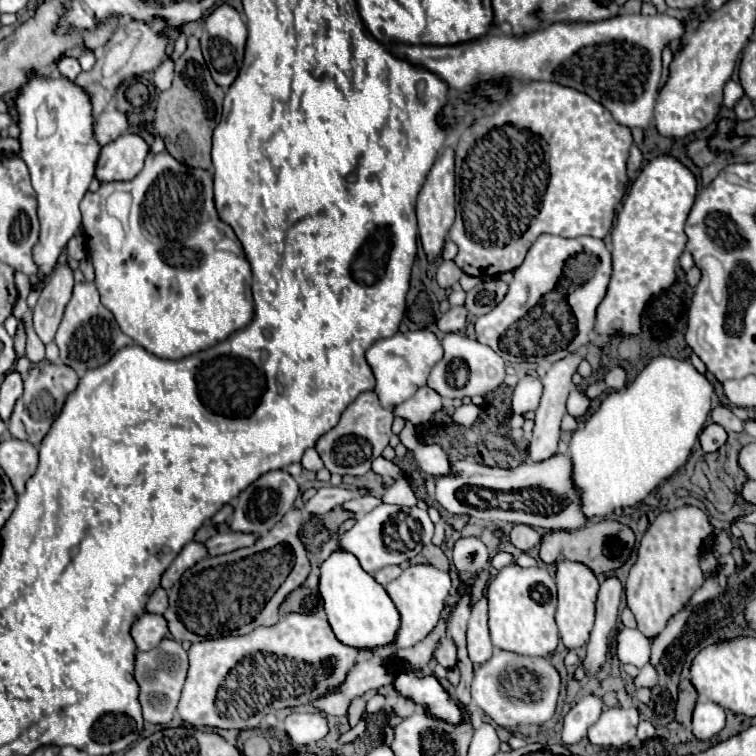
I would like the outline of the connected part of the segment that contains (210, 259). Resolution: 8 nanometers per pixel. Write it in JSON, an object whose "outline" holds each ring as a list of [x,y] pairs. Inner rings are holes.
{"outline":[[[149,152],[147,160],[145,160],[145,168],[143,168],[133,180],[129,180],[129,182],[109,182],[109,184],[101,184],[101,188],[99,188],[97,192],[87,192],[85,198],[83,198],[83,202],[81,202],[81,214],[83,214],[85,234],[87,234],[89,256],[91,256],[91,262],[93,262],[93,266],[95,266],[95,284],[97,284],[97,288],[99,288],[101,302],[103,302],[105,308],[109,308],[109,310],[113,312],[113,316],[115,316],[119,328],[121,328],[127,336],[131,336],[131,338],[135,340],[135,344],[147,348],[147,352],[151,352],[151,354],[155,354],[155,356],[159,356],[159,358],[179,360],[179,358],[185,358],[185,356],[189,356],[189,354],[193,354],[193,352],[199,352],[199,350],[203,350],[203,348],[209,348],[209,346],[213,346],[213,344],[225,340],[225,338],[227,338],[229,334],[233,334],[235,330],[247,326],[249,320],[253,318],[251,268],[249,268],[249,262],[245,260],[241,243],[235,238],[233,230],[231,230],[225,222],[221,222],[219,216],[217,216],[217,210],[215,210],[215,204],[213,204],[213,176],[211,176],[211,172],[199,170],[199,168],[197,168],[197,170],[185,168],[185,166],[179,164],[169,152],[161,152],[161,154],[151,154],[151,152]],[[221,240],[231,240],[231,242],[235,242],[235,254],[233,254],[233,252],[219,250],[217,244],[219,244]]]}

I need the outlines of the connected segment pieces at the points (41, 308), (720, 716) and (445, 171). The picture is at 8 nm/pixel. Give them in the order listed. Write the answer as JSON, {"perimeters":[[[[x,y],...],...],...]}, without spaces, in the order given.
{"perimeters":[[[[65,262],[61,266],[57,266],[55,274],[49,278],[47,286],[43,288],[43,292],[39,296],[39,302],[33,308],[35,332],[39,334],[43,344],[53,342],[55,332],[57,332],[57,328],[61,324],[61,318],[63,318],[63,310],[71,300],[73,286],[75,286],[73,270]]],[[[699,700],[693,712],[693,734],[699,740],[717,736],[725,726],[725,710],[715,702]]],[[[447,148],[439,160],[435,160],[431,172],[427,174],[427,180],[419,192],[417,198],[417,226],[419,226],[419,238],[421,246],[427,254],[427,262],[433,264],[445,244],[445,236],[455,220],[455,174],[453,174],[453,150]]]]}

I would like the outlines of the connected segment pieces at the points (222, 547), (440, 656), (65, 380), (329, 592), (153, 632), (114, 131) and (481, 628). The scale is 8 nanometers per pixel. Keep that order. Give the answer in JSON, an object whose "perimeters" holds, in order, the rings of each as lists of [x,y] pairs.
{"perimeters":[[[[217,532],[205,542],[209,556],[221,556],[227,552],[233,552],[243,546],[251,546],[257,540],[253,534],[237,534],[237,532]]],[[[447,636],[441,640],[439,648],[435,650],[435,660],[445,668],[445,670],[451,670],[455,668],[457,664],[457,648],[455,648],[455,642]]],[[[41,362],[35,368],[31,368],[25,384],[25,392],[23,396],[17,400],[13,416],[9,420],[9,432],[13,438],[17,440],[27,440],[33,446],[39,446],[39,442],[45,438],[45,434],[49,432],[53,420],[59,416],[63,402],[67,398],[69,392],[73,392],[77,388],[77,374],[73,368],[65,366],[65,364],[51,364],[51,362]]],[[[335,550],[321,564],[319,592],[321,592],[323,604],[325,604],[329,624],[339,642],[343,642],[351,648],[357,648],[357,650],[385,648],[395,642],[395,636],[397,636],[399,624],[401,624],[399,610],[395,608],[395,604],[389,598],[389,594],[385,592],[385,588],[381,584],[377,584],[375,578],[359,566],[359,562],[353,554]]],[[[143,614],[131,626],[131,636],[137,644],[137,650],[147,652],[147,650],[159,646],[159,642],[165,638],[165,630],[167,630],[167,624],[165,624],[163,616]]],[[[105,110],[95,118],[93,124],[93,136],[99,142],[99,146],[117,140],[125,130],[127,130],[127,118],[119,110]]],[[[485,596],[473,604],[473,612],[471,612],[469,626],[467,626],[467,650],[469,650],[469,660],[473,664],[483,664],[491,658],[493,644],[489,640],[487,598]]]]}

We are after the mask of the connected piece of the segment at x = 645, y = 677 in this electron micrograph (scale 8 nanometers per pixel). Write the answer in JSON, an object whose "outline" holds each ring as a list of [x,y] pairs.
{"outline":[[[651,664],[643,666],[639,676],[633,679],[636,688],[646,687],[652,688],[657,685],[657,671]]]}

